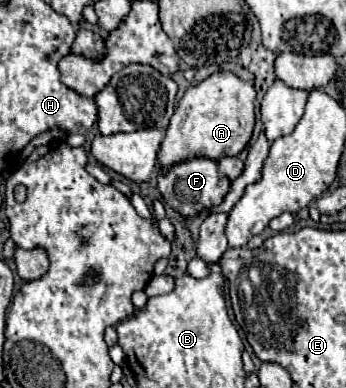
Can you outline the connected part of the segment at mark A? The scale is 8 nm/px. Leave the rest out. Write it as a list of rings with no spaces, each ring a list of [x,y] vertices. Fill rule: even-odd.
[[[227,71],[213,73],[195,87],[189,87],[175,107],[161,143],[157,157],[161,171],[195,157],[219,159],[225,155],[239,155],[253,133],[256,97],[251,81],[243,81]]]

